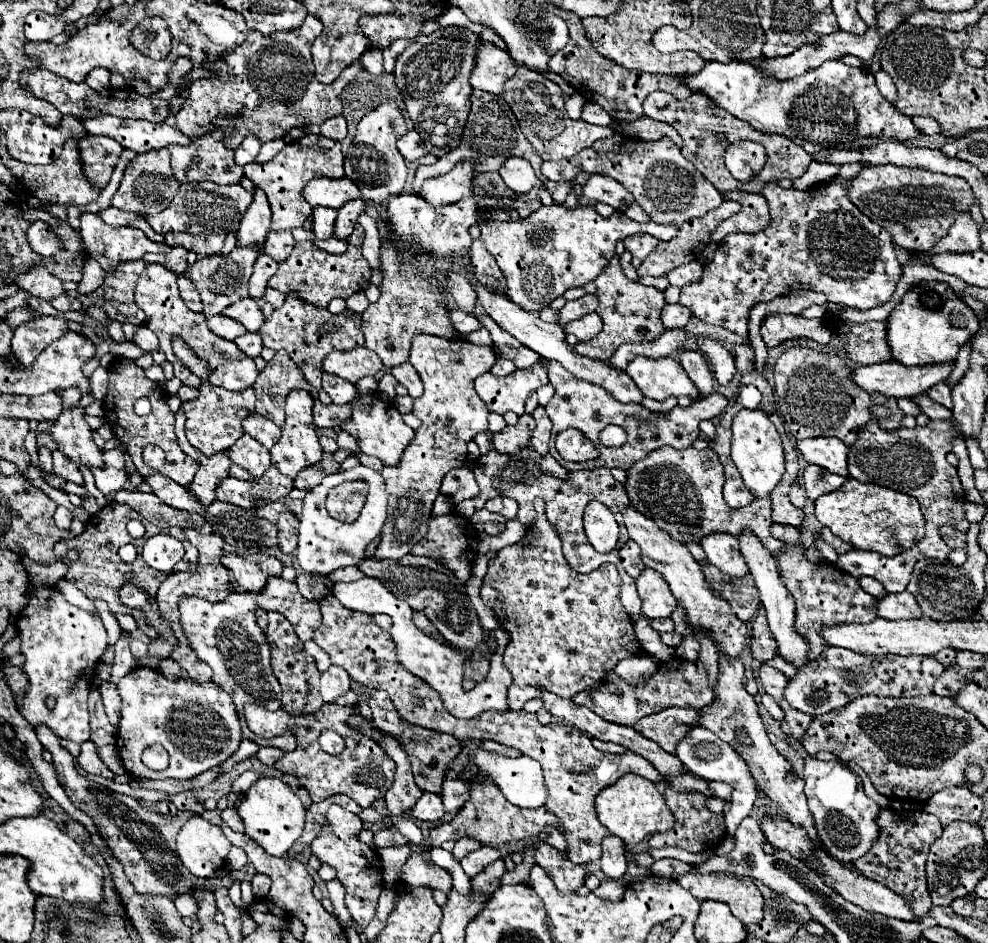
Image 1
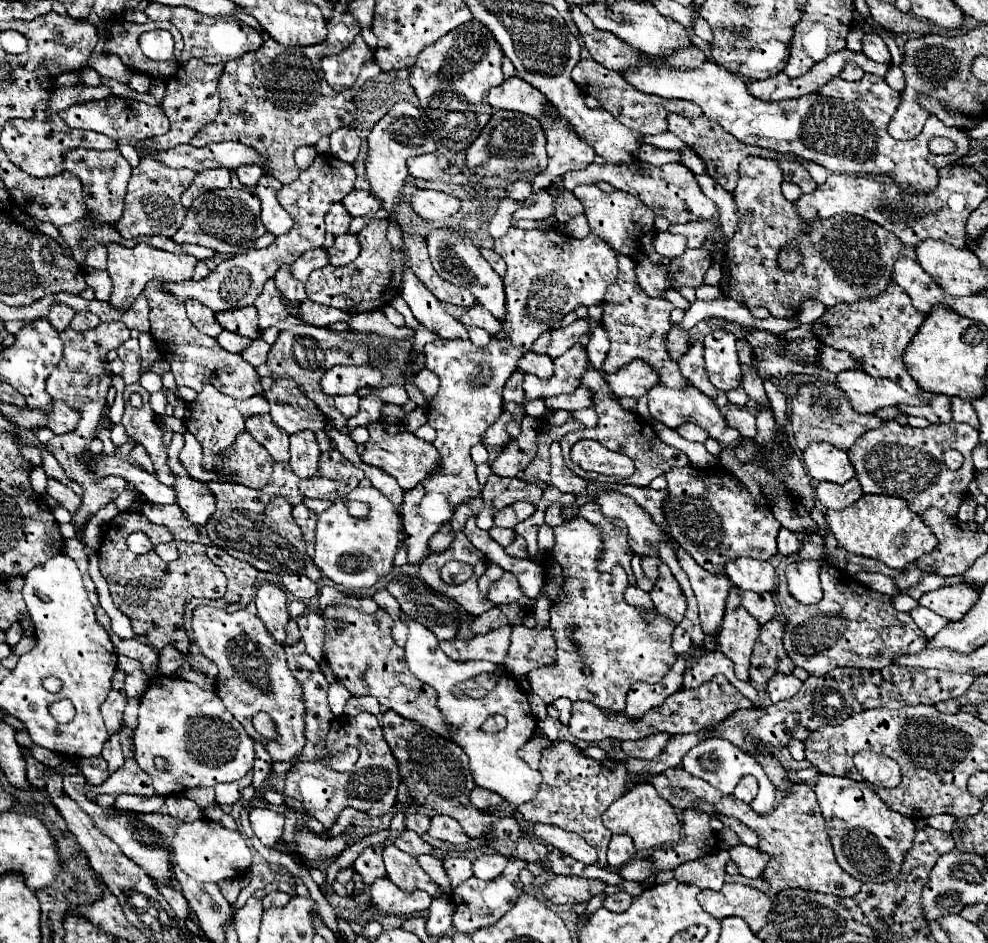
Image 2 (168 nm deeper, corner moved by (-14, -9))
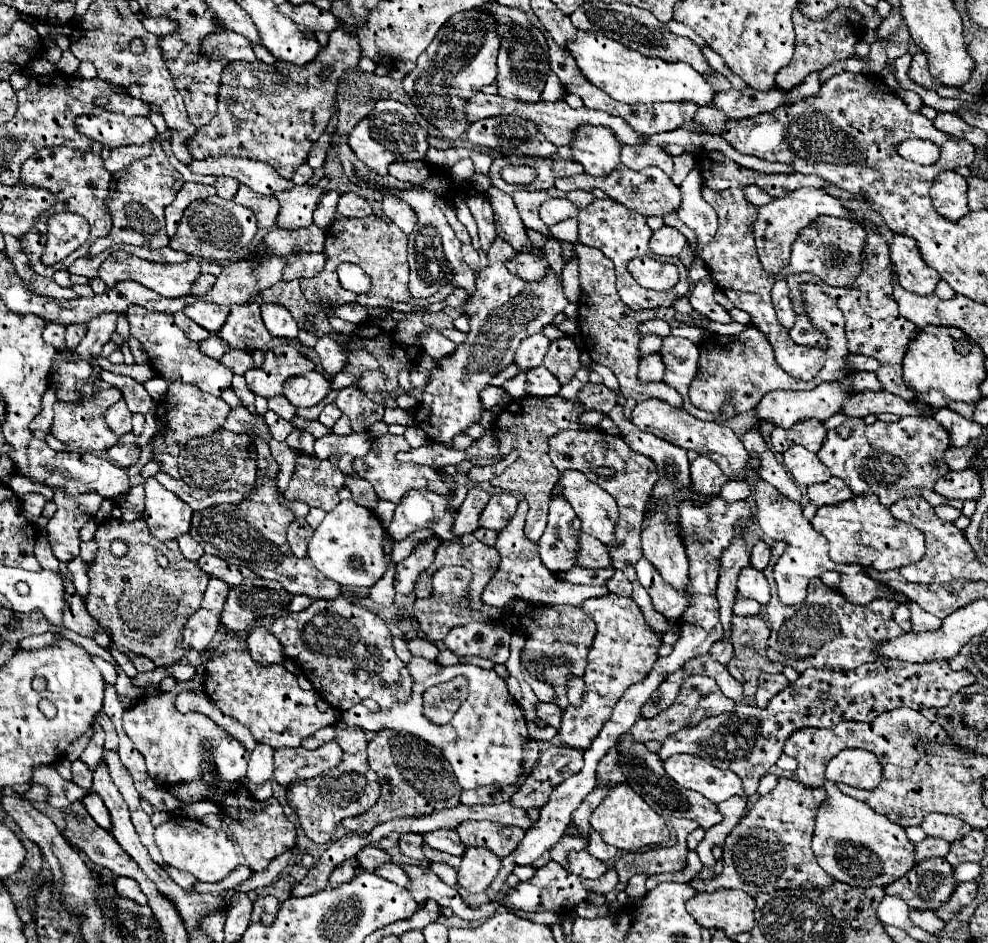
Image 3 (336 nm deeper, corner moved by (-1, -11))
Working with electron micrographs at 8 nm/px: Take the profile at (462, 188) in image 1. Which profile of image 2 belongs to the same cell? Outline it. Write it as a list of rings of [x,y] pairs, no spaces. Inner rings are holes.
[[[414,191],[410,207],[424,221],[444,221],[460,209],[460,201],[442,191]]]

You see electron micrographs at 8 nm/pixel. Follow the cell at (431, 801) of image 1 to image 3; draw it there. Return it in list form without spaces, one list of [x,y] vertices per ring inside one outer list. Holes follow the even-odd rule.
[[[453,829],[429,831],[427,835],[423,835],[423,841],[425,841],[425,845],[429,845],[433,849],[439,849],[439,851],[445,851],[451,855],[463,855],[463,851],[465,851],[459,835]]]

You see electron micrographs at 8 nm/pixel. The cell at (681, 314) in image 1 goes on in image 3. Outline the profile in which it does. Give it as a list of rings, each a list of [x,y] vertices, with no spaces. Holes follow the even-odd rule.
[[[659,351],[649,353],[641,359],[639,363],[639,379],[643,383],[647,381],[661,381],[663,379],[663,359],[659,355]]]

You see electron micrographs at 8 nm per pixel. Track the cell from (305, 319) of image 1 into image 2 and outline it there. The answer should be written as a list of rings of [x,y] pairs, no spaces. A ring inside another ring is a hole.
[[[294,325],[288,331],[282,331],[278,335],[278,341],[270,349],[268,361],[266,361],[266,365],[270,369],[270,377],[272,379],[284,379],[284,377],[292,379],[300,387],[300,391],[322,411],[322,415],[326,419],[330,419],[340,433],[348,435],[348,429],[346,429],[348,421],[336,411],[334,399],[324,397],[324,393],[320,393],[320,377],[334,365],[366,365],[368,363],[366,337],[360,333],[348,333],[348,331],[342,331],[342,333],[328,331],[328,337],[324,337],[326,341],[318,341],[318,339],[312,339],[306,329],[308,329],[306,325]]]

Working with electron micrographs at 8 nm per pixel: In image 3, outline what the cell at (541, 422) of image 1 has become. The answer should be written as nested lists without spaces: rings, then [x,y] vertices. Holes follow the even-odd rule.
[[[551,493],[549,521],[547,521],[545,533],[539,539],[541,561],[551,573],[561,573],[575,565],[577,537],[571,527],[573,519],[575,519],[575,511],[571,503]]]

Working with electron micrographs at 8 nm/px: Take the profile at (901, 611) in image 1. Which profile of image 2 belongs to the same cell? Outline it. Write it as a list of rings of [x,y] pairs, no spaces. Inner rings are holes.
[[[922,605],[916,607],[916,609],[910,613],[910,617],[912,617],[914,623],[924,631],[926,637],[934,637],[934,635],[948,623],[948,619],[940,617],[938,613],[932,613],[930,609],[924,609]]]

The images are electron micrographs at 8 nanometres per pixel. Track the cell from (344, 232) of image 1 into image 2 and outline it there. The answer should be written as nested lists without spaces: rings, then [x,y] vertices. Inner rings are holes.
[[[344,233],[340,237],[336,237],[334,245],[330,249],[326,249],[328,253],[328,263],[334,265],[334,267],[340,267],[340,265],[348,265],[350,261],[354,261],[360,253],[360,243],[356,241],[356,235],[350,235],[350,233]]]

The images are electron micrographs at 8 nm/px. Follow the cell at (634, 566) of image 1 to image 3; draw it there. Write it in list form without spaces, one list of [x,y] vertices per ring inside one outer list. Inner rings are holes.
[[[615,571],[615,575],[607,581],[607,587],[611,589],[611,593],[623,595],[623,597],[631,597],[631,591],[633,591],[633,587],[631,587],[629,579],[623,575],[623,571]]]

